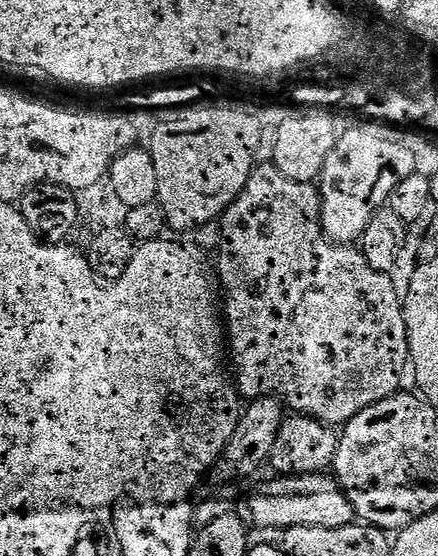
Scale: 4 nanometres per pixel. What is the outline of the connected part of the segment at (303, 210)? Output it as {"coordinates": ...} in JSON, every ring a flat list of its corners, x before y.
{"coordinates":[[260,164,253,169,251,176,248,177,246,188,234,199,234,201,232,201,230,208,218,222,218,251,220,250,220,278,218,274,218,286,222,291,222,314,226,319,226,342,230,347,230,366,233,366,233,368,236,369,236,374,234,373,234,385,241,399,257,400,260,398,278,398,289,411,295,412,297,415,305,418,313,418,314,420,324,423,325,426,343,428,350,420,354,420,354,416,358,416,358,412,370,408,370,404,378,404,378,400,386,400,390,395,397,393,397,391,401,389,400,381,404,378,404,370,406,374,406,371,410,366,408,329,406,328,406,320,404,319,402,294,401,291,396,291,396,286,392,283,392,280,394,280,393,275,376,272,373,268,370,268,366,256,362,254,355,245,334,243,324,234,324,229,320,226,320,192,313,183,294,182,286,176,282,176,280,174,280,169,278,169,276,165,267,165,268,166,263,166,263,164]]}

